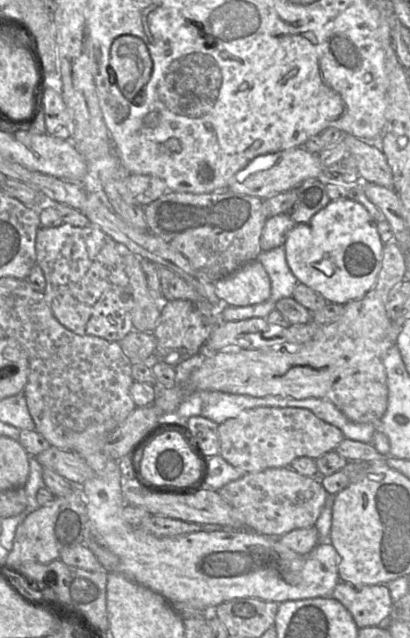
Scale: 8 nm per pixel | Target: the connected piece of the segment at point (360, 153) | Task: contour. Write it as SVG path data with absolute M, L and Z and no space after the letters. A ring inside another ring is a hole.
M344 135L348 146L348 155L352 156L357 164L362 183L375 183L387 188L393 188L393 174L387 159L375 146L353 135Z

